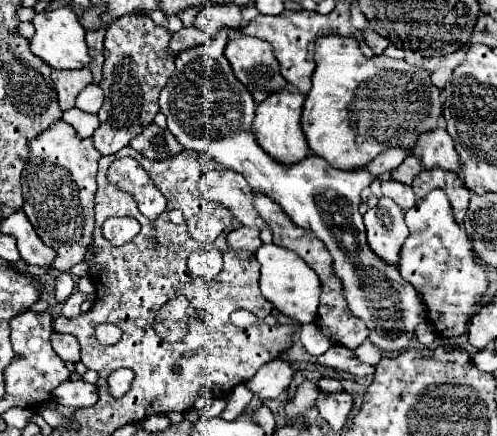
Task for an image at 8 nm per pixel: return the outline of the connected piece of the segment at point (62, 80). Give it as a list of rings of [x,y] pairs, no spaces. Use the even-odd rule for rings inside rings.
[[[88,67],[82,69],[74,69],[74,71],[56,71],[52,69],[52,83],[58,91],[58,103],[60,109],[72,109],[74,107],[74,99],[76,95],[92,83],[92,73]]]

